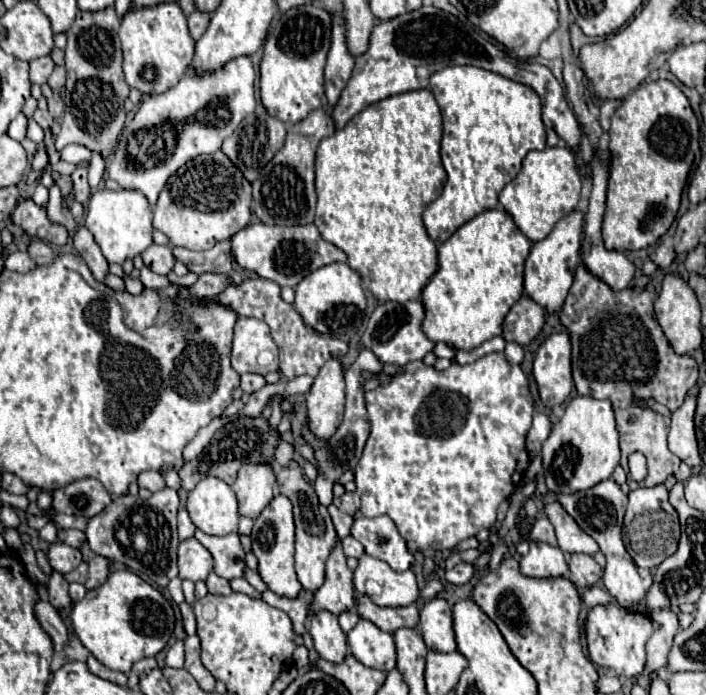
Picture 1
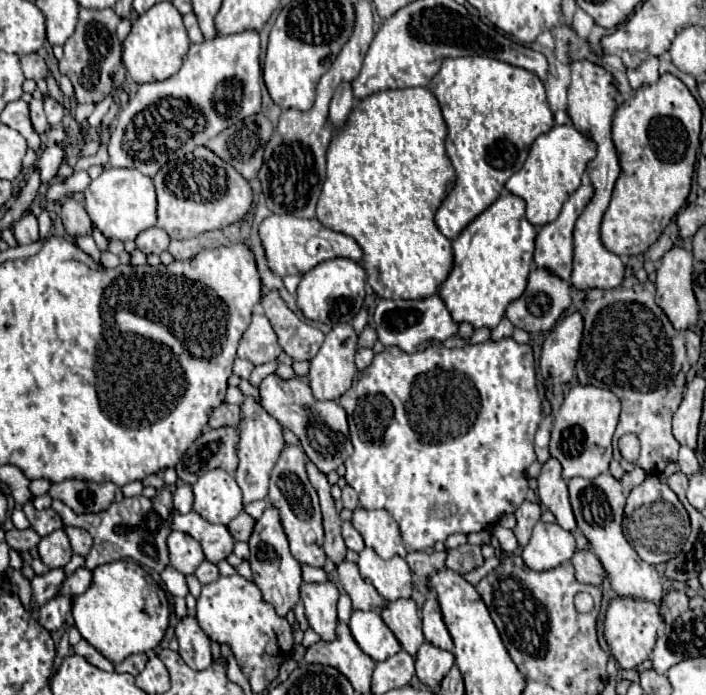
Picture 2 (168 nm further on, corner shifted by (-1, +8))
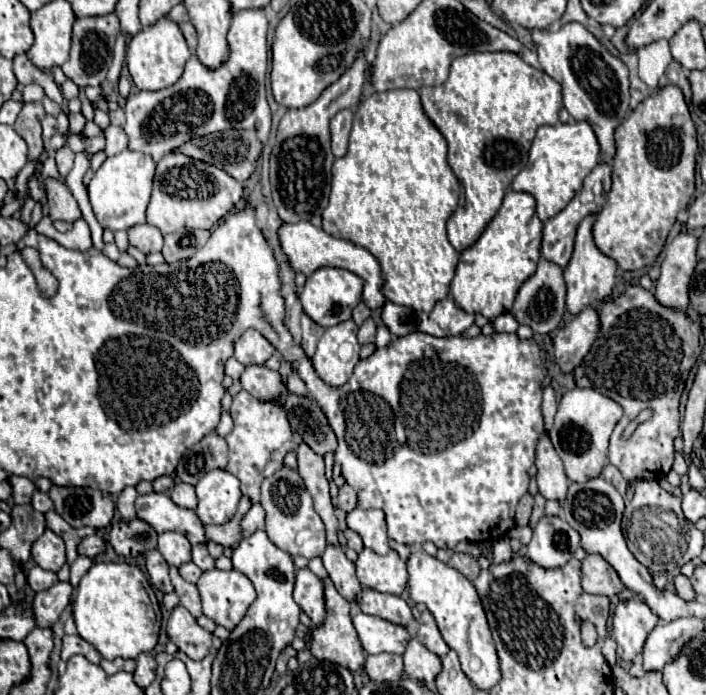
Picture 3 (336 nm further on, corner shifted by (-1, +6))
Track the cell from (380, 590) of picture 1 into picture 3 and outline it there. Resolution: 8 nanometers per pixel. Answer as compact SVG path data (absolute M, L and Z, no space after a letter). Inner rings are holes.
M362 549L356 561L356 573L362 587L380 593L402 595L408 583L406 563L398 557L396 551L390 551L388 555L378 555L372 549Z

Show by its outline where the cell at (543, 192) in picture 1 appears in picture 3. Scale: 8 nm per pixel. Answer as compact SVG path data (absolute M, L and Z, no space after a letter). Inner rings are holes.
M570 121L558 125L544 125L538 129L530 159L526 167L512 181L514 191L530 193L536 199L536 213L542 221L548 221L560 213L570 199L580 191L584 177L600 163L600 147L592 127L586 121Z

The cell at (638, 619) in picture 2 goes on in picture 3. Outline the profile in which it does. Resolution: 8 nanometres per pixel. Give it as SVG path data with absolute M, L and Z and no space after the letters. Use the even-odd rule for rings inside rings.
M640 599L620 601L612 615L612 639L618 643L618 657L630 663L642 653L642 645L658 623L658 615Z

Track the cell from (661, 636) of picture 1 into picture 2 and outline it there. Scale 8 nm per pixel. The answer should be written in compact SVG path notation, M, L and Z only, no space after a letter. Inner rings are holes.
M672 589L670 593L666 593L660 609L668 621L674 621L678 615L682 615L688 609L688 603L690 603L690 597L684 591Z

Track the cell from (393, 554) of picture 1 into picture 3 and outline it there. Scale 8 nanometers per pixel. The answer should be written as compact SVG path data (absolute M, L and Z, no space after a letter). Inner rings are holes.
M356 507L348 513L346 523L362 537L364 547L372 549L378 555L386 555L390 551L390 537L386 531L386 519L382 511L364 511Z

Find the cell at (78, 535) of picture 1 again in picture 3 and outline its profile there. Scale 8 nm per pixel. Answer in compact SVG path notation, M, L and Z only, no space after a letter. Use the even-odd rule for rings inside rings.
M90 535L90 537L84 537L78 545L78 555L84 555L84 557L96 557L98 553L102 553L104 549L104 539L98 537L98 535Z

